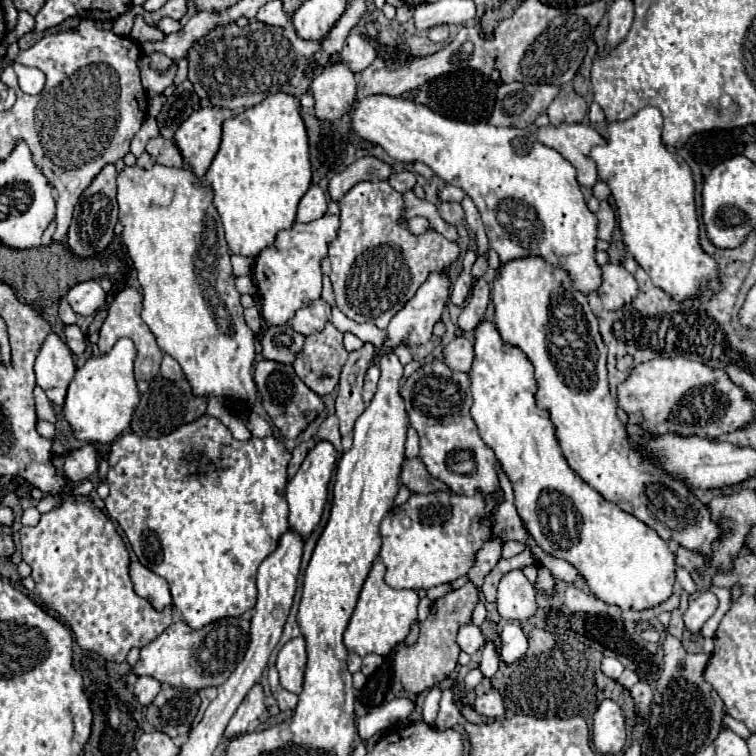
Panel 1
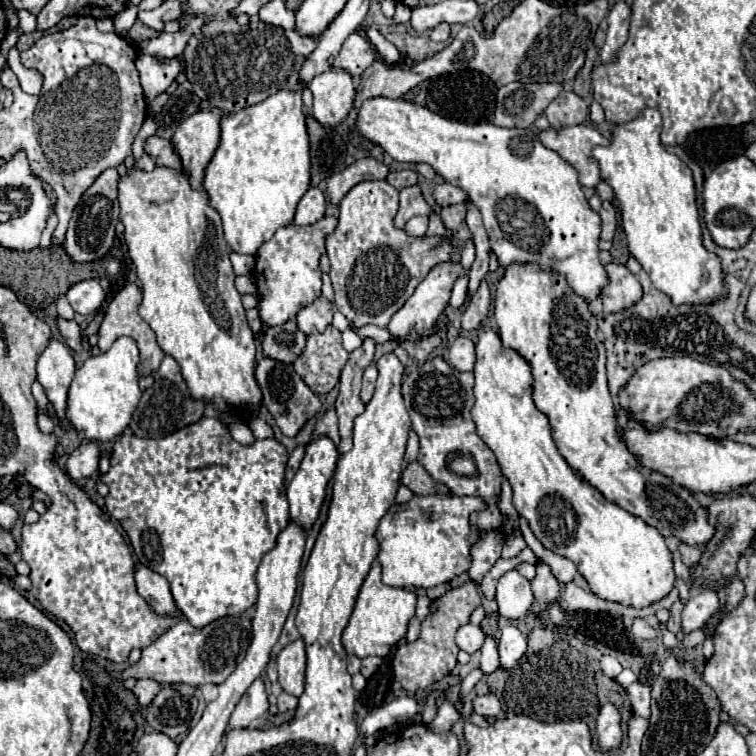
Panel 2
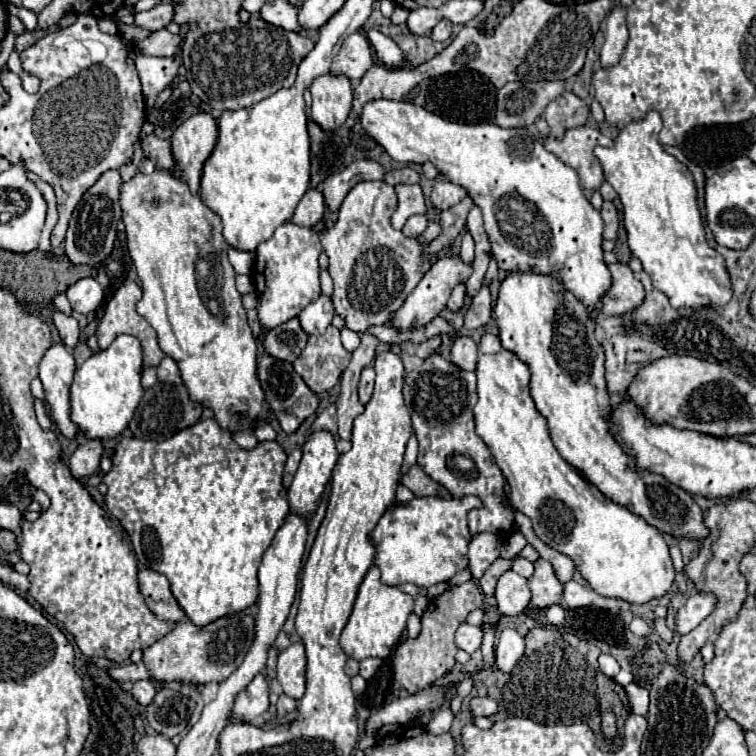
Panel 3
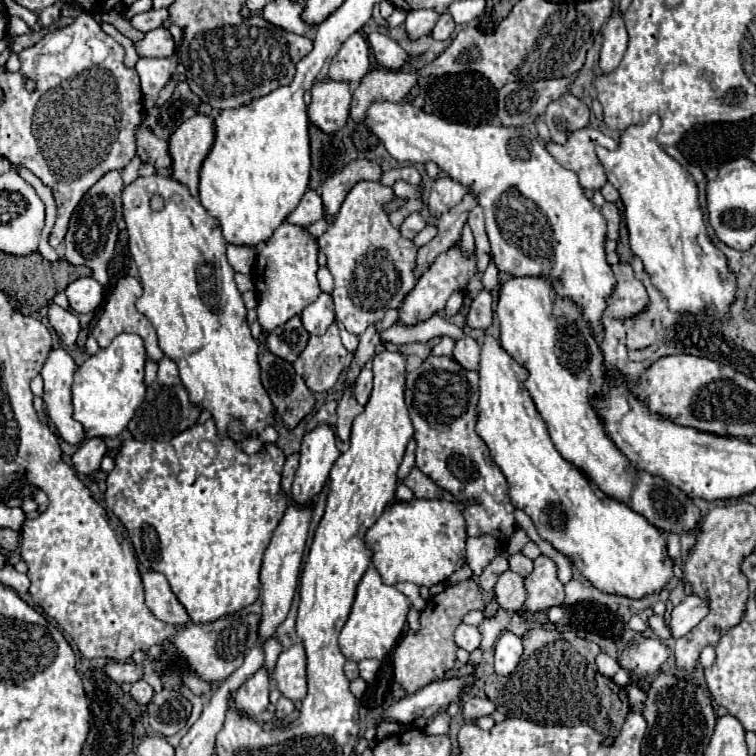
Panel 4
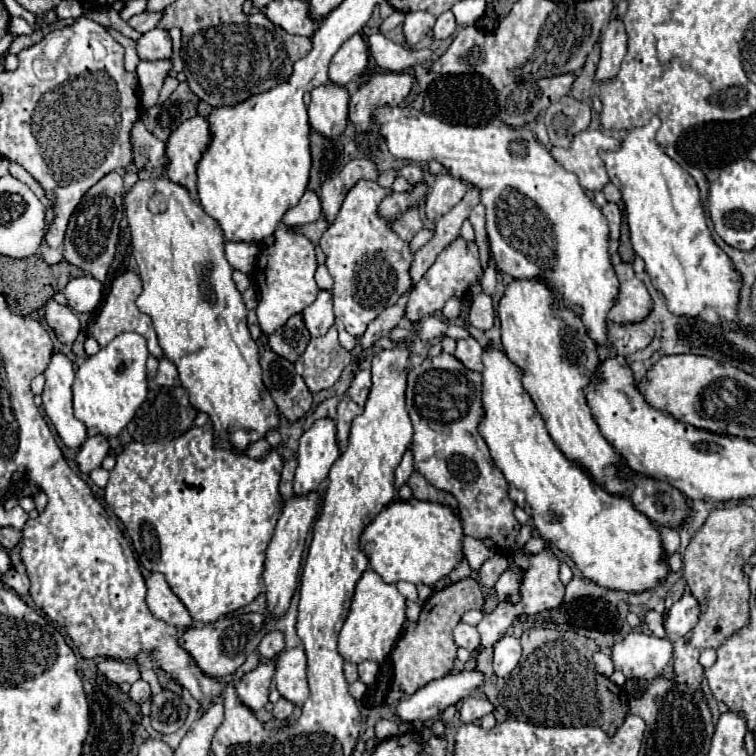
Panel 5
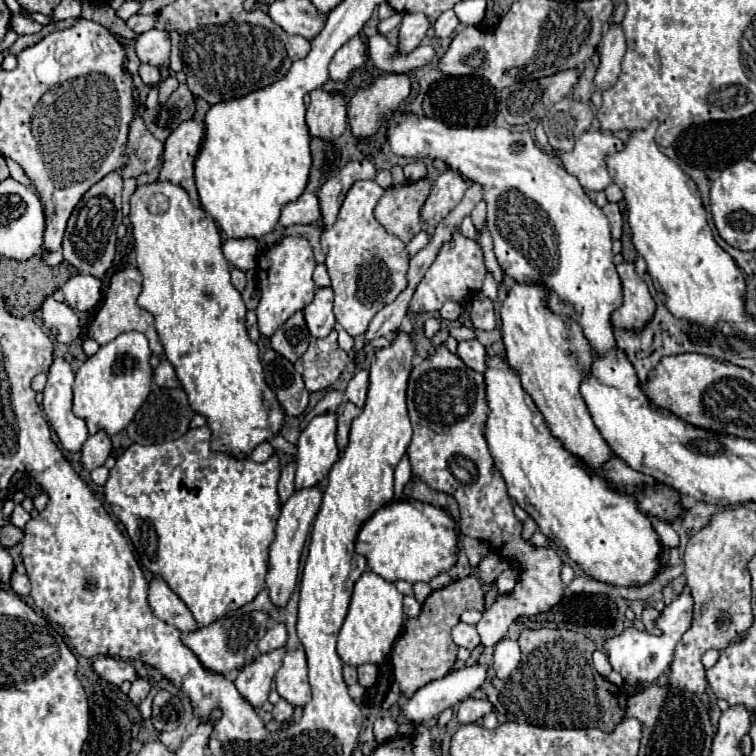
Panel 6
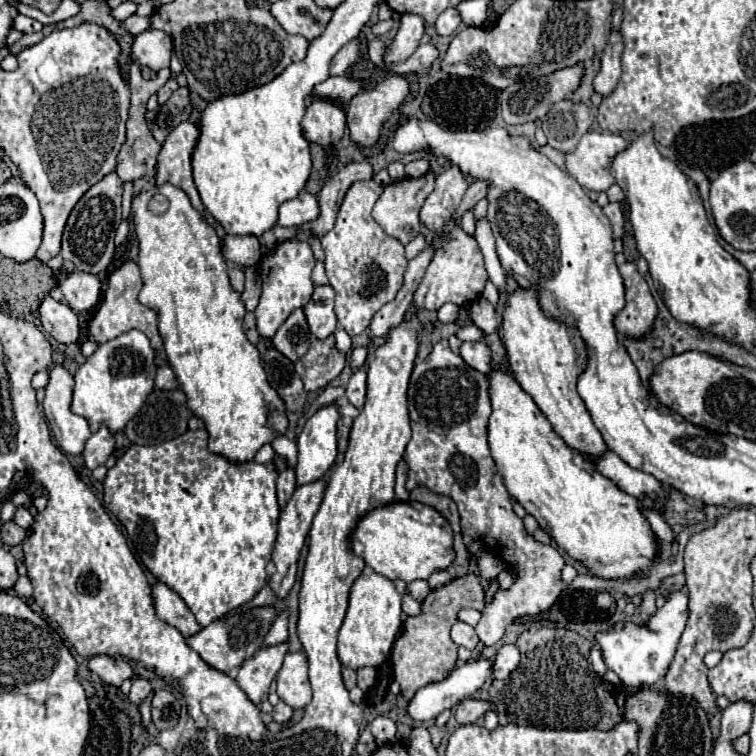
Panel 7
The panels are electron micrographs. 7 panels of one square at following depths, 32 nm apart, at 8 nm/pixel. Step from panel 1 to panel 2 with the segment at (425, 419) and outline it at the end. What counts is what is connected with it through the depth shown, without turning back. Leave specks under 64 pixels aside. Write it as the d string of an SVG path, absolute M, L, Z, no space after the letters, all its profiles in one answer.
M442 356L426 360L420 368L412 370L402 384L402 396L412 418L412 430L420 438L418 462L424 470L444 486L454 496L480 496L488 508L470 514L470 526L474 530L498 530L506 522L506 516L498 508L502 472L492 454L492 450L476 434L470 410L476 402L474 398L474 374L454 370Z

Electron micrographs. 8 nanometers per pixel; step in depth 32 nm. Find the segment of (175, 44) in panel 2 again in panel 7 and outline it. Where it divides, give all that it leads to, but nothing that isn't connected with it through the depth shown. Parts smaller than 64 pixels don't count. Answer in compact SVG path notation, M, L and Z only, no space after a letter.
M146 30L138 34L130 46L128 64L136 62L140 68L150 68L158 72L164 66L170 66L172 42L162 30Z

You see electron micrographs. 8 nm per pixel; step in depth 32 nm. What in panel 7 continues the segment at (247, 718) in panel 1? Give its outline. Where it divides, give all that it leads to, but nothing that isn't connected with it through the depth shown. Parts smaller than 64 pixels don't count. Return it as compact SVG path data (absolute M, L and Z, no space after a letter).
M280 642L276 646L262 646L252 658L248 658L236 676L236 682L246 692L246 696L260 704L268 694L268 686L282 668L282 660L288 652L288 642Z

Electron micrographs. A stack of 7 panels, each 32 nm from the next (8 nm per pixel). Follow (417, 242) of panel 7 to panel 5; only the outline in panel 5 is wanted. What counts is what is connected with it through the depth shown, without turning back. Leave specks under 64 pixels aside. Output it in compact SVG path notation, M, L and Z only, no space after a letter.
M420 230L420 232L410 240L410 250L412 250L412 252L418 252L432 236L434 236L432 230Z

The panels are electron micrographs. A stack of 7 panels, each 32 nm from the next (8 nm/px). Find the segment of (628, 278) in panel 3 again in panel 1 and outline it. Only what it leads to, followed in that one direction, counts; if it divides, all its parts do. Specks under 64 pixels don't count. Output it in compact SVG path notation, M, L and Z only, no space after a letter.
M620 264L602 266L604 282L598 288L598 296L604 304L604 310L620 310L638 296L636 278Z

